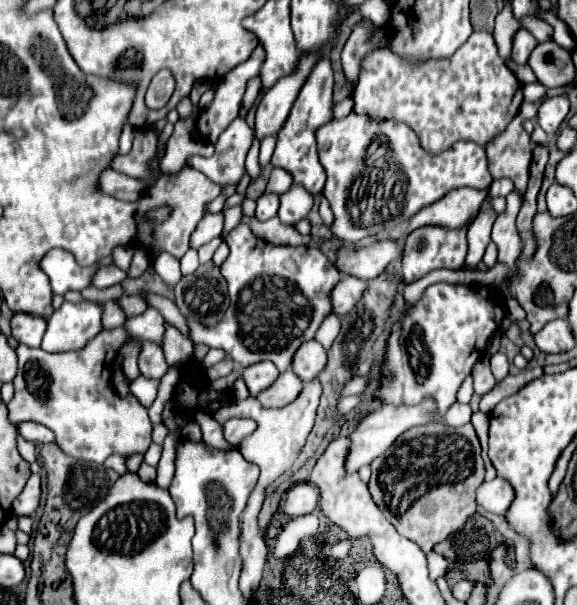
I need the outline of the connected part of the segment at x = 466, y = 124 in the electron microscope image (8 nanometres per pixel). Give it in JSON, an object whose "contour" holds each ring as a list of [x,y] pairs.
{"contour":[[[480,31],[480,33],[472,33],[470,39],[450,57],[450,59],[426,59],[422,63],[410,63],[408,59],[396,55],[394,51],[390,49],[376,49],[376,51],[370,51],[364,59],[362,59],[362,65],[360,65],[360,77],[358,77],[358,83],[356,83],[356,89],[354,89],[354,111],[358,115],[368,115],[370,119],[394,119],[394,121],[400,121],[400,123],[406,123],[410,125],[416,135],[420,137],[422,143],[430,145],[430,147],[424,147],[428,153],[442,153],[446,151],[452,143],[456,141],[474,141],[478,145],[486,145],[492,137],[500,135],[506,125],[516,117],[516,113],[520,111],[520,105],[522,105],[522,83],[516,79],[516,75],[508,69],[508,65],[504,63],[504,59],[500,59],[498,55],[498,49],[494,45],[494,39],[492,39],[492,33],[486,33],[486,31]]]}

